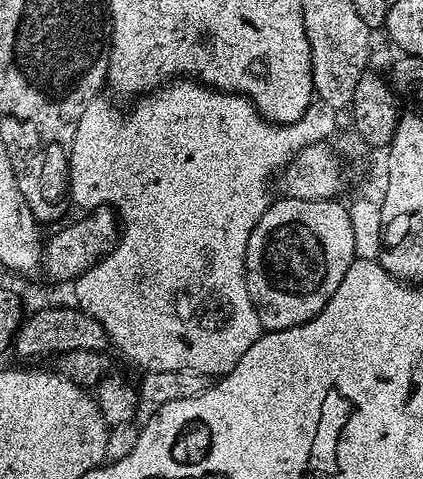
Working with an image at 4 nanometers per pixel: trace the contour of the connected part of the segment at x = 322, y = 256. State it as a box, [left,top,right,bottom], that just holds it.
[245,196,357,331]

